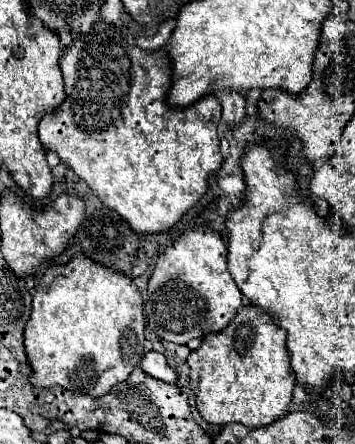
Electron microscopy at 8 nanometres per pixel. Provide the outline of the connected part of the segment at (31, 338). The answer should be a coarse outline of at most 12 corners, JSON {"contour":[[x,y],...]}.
{"contour":[[87,254],[35,286],[35,386],[101,396],[145,354],[135,282]]}

